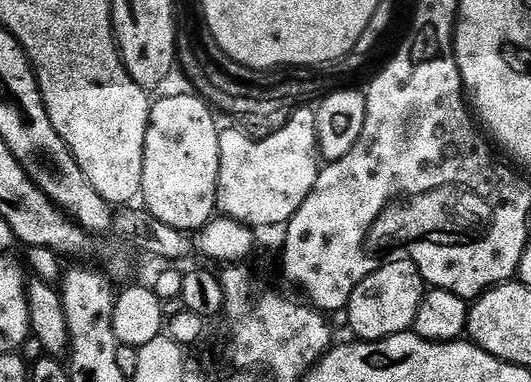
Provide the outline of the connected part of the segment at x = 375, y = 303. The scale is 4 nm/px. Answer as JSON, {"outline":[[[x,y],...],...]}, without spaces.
{"outline":[[[410,260],[382,264],[379,270],[375,270],[370,276],[363,278],[359,286],[355,286],[349,299],[347,317],[349,316],[350,330],[357,335],[354,337],[364,342],[382,340],[400,332],[410,331],[426,291],[425,279]]]}

